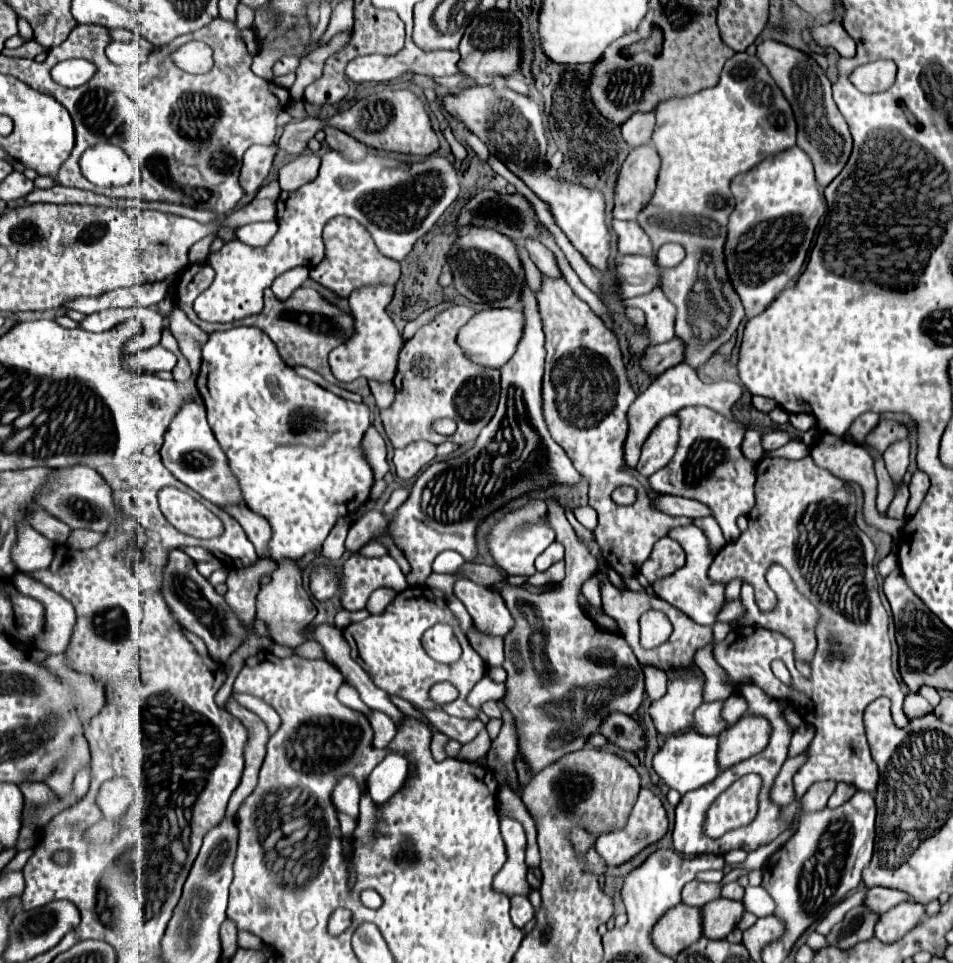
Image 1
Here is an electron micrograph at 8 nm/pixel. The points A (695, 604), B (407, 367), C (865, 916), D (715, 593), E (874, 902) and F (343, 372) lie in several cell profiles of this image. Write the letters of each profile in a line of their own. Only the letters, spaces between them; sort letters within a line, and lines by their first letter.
A D
B
C
E
F

